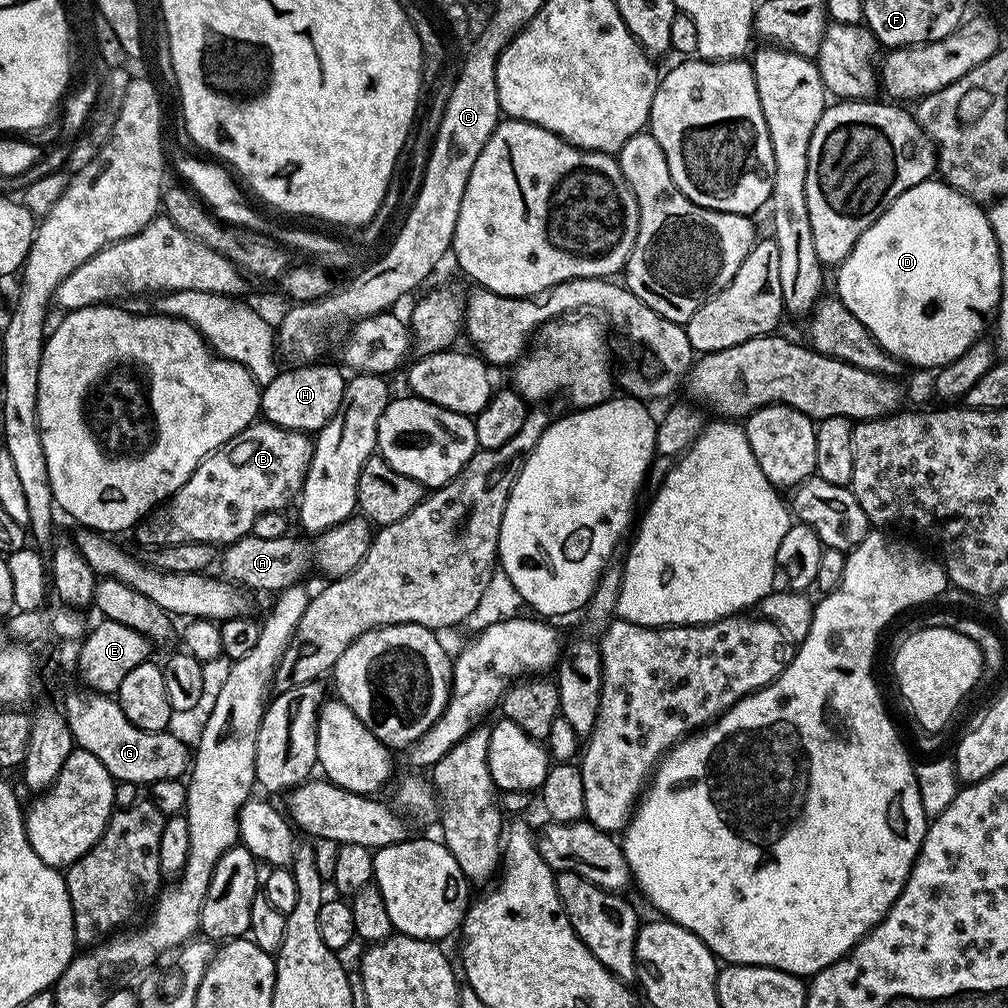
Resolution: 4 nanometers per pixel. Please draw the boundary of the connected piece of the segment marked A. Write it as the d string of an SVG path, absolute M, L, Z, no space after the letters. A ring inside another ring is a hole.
M353 514L338 526L319 533L312 548L304 540L295 540L292 534L282 538L258 538L254 535L243 536L240 540L231 541L225 552L218 556L219 575L233 584L256 592L272 592L279 594L283 588L301 583L305 578L304 571L311 566L312 560L320 567L324 578L335 578L350 574L362 558L366 558L366 550L372 545L374 528L363 515Z

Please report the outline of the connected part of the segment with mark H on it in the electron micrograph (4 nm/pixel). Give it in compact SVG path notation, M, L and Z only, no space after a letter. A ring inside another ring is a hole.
M305 362L299 366L289 367L289 372L277 371L268 384L263 385L260 393L260 410L263 419L274 426L294 430L305 434L315 434L334 418L344 400L346 376L339 367L321 362Z

